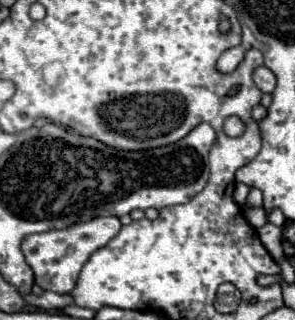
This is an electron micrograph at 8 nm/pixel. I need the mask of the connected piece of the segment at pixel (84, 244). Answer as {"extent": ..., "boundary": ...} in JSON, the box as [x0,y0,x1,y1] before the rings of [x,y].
{"extent":[21,217,121,293],"boundary":[[[95,217],[85,223],[75,223],[73,227],[61,229],[61,231],[45,231],[45,233],[33,233],[27,235],[21,243],[23,255],[27,265],[35,273],[35,283],[45,291],[55,293],[71,293],[71,289],[77,283],[79,271],[83,263],[91,257],[91,253],[103,245],[107,245],[109,239],[113,239],[121,229],[121,223],[117,217]]]}

